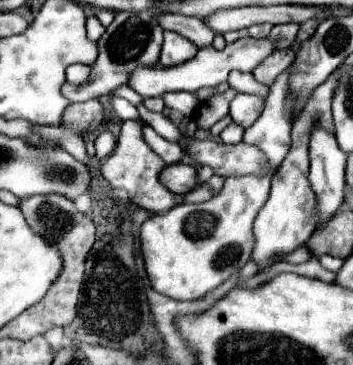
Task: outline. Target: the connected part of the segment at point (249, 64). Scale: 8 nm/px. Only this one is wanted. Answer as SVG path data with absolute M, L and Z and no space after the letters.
M241 37L235 43L229 43L223 51L217 51L213 47L203 47L197 51L197 57L193 57L187 63L175 65L175 67L137 67L129 77L129 87L135 89L141 97L161 97L169 91L197 91L201 87L213 87L223 81L227 81L227 75L237 69L241 73L251 73L263 59L267 59L275 51L275 45L269 37L265 39L253 39L253 37Z

